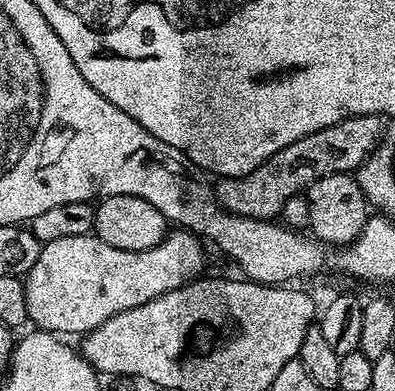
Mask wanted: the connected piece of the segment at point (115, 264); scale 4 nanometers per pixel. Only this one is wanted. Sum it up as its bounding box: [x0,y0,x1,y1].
[23,228,205,335]

